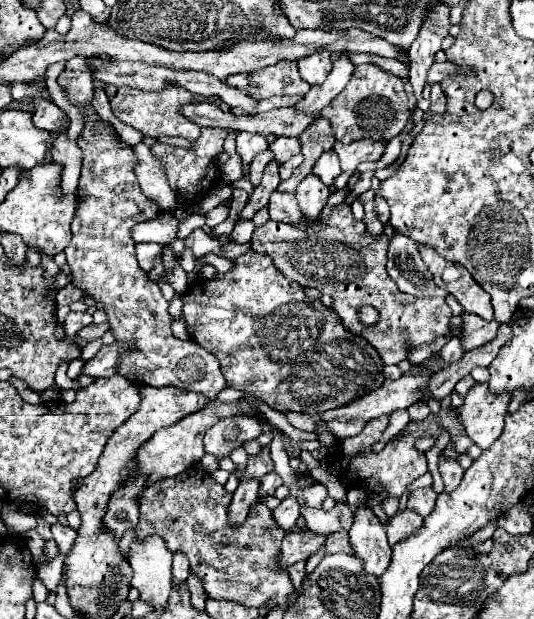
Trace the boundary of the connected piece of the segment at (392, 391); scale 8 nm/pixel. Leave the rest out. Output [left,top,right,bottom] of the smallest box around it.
[282,368,432,440]

